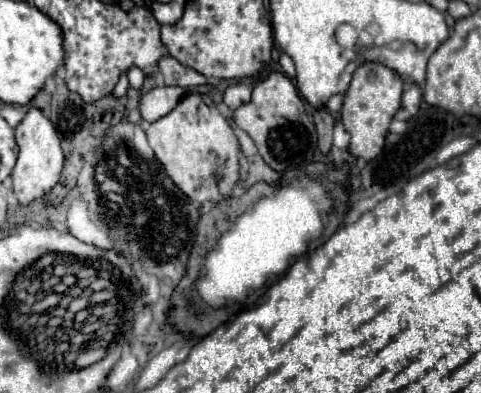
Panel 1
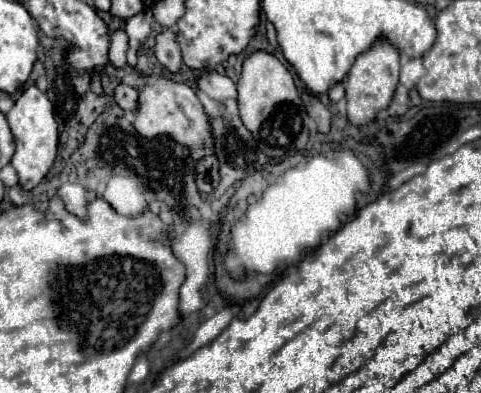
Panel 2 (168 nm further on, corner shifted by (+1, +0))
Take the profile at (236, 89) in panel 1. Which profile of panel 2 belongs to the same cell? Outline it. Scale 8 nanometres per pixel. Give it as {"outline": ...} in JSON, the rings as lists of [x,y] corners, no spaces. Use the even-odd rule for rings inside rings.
{"outline":[[[217,72],[203,74],[199,78],[199,90],[203,90],[207,96],[211,96],[217,102],[225,102],[229,98],[237,98],[237,84]]]}

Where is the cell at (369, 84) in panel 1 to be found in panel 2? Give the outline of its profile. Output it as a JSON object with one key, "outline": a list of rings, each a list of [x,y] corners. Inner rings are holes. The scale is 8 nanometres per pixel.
{"outline":[[[379,40],[371,50],[357,56],[347,78],[349,78],[349,82],[345,82],[347,120],[359,128],[369,126],[381,110],[389,108],[395,96],[395,88],[399,84],[399,52],[385,40]]]}

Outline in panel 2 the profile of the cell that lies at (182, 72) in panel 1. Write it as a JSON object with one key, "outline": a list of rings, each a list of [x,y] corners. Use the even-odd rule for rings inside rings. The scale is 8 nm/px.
{"outline":[[[163,30],[159,36],[157,36],[157,42],[155,42],[155,56],[159,60],[159,64],[169,70],[171,74],[177,74],[183,66],[183,60],[181,60],[181,54],[177,54],[177,40],[175,40],[175,32],[173,30]]]}

